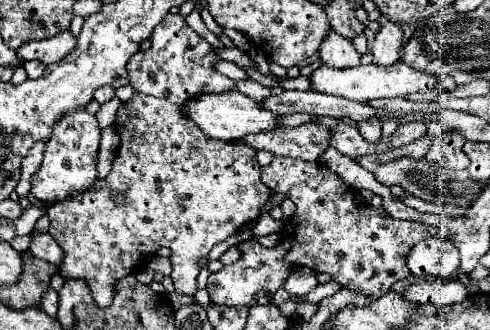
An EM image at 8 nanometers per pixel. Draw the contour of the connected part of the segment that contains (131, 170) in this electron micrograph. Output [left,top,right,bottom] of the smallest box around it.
[48,93,270,307]

